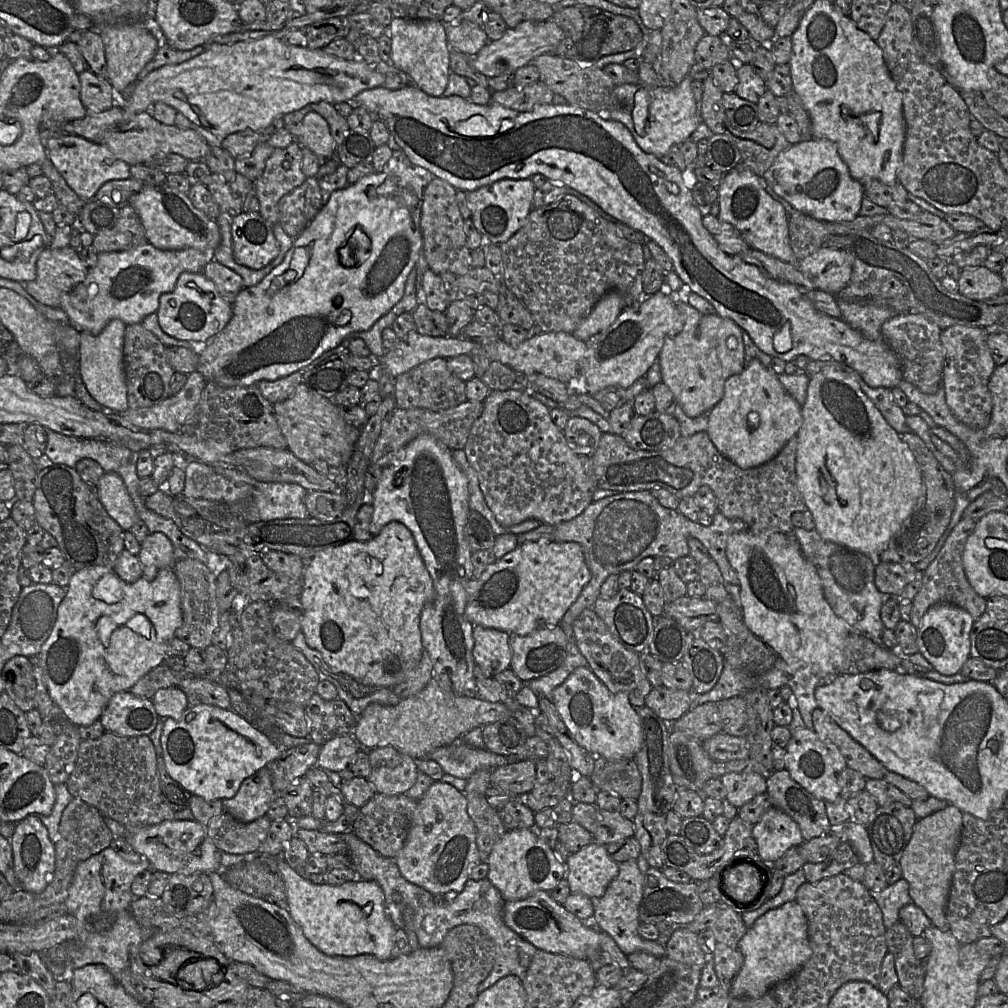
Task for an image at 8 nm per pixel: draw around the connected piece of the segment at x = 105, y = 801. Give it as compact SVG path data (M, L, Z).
M105 732L95 740L83 740L73 772L65 783L74 796L97 808L105 818L111 818L128 828L153 826L174 819L175 812L163 801L157 772L154 745L148 736L118 736Z

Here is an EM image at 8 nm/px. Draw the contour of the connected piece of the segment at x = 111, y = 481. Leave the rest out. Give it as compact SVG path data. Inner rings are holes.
M105 472L97 483L99 499L108 514L124 531L141 520L121 476L115 472Z

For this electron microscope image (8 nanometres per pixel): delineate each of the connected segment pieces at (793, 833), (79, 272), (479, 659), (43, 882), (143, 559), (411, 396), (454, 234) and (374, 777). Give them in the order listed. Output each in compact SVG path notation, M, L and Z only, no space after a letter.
M769 808L754 824L752 837L758 847L760 862L771 865L785 852L804 842L799 825L778 808Z
M72 247L45 248L36 260L37 276L33 281L20 282L38 302L60 307L60 296L83 282L88 267Z
M481 625L473 627L473 658L484 674L492 676L510 668L512 650L510 635Z
M31 815L16 823L13 837L10 840L18 888L32 893L43 892L52 881L55 871L55 846L49 837L47 828L37 816L43 815Z
M161 532L150 533L141 544L138 554L143 577L152 581L163 568L174 568L176 559L170 539Z
M437 357L426 361L395 378L394 401L397 408L423 408L432 411L445 410L467 401L466 382L448 368L447 359Z
M432 177L424 192L421 214L422 254L429 268L438 275L446 271L456 276L464 275L471 268L471 250L467 246L464 218L457 204L456 190L447 181Z
M377 747L369 751L371 772L367 780L376 794L404 794L416 782L416 760L394 747Z

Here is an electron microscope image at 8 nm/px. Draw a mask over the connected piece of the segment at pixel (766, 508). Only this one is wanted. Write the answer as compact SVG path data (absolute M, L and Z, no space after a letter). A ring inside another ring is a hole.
M705 431L687 438L680 437L672 447L660 451L633 449L627 444L623 436L607 432L602 433L598 447L591 458L597 479L597 489L628 492L664 488L680 500L685 497L694 497L701 486L708 486L716 497L718 511L728 519L742 520L747 525L748 530L753 533L781 532L791 534L794 528L791 515L794 512L802 513L807 510L797 486L796 452L797 438L793 437L769 462L755 468L742 469L717 450Z

